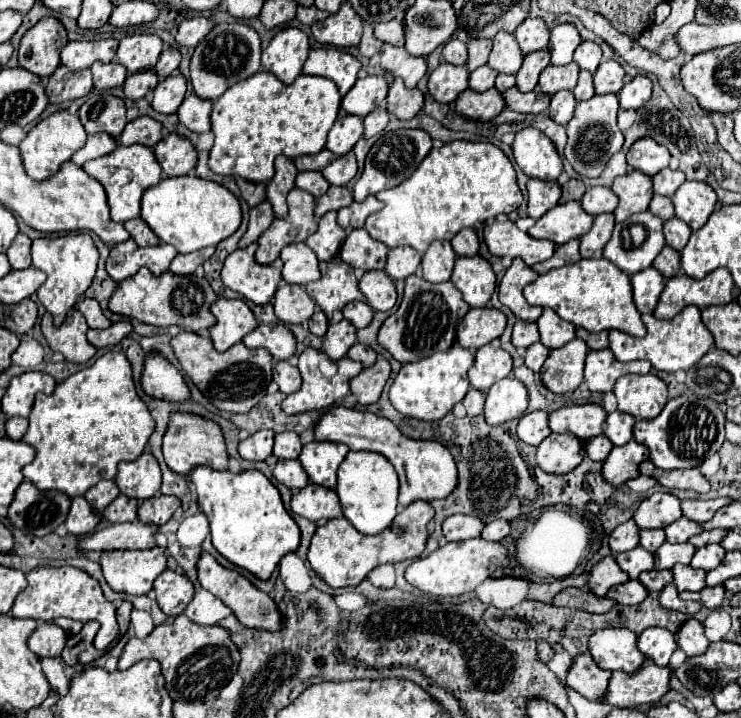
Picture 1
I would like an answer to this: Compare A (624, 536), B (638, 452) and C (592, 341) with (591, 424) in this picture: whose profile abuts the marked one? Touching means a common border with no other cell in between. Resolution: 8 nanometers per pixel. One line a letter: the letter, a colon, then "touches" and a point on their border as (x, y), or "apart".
A: apart
B: apart
C: apart

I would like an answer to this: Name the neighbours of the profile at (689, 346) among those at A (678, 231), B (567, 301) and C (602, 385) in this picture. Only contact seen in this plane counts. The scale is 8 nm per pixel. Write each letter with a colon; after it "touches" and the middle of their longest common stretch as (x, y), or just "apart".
A: apart
B: touches (632, 334)
C: touches (631, 360)

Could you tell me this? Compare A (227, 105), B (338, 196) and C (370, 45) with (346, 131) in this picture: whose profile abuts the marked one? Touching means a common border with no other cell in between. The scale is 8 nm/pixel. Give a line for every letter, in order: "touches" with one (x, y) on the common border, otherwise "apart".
A: touches (329, 130)
B: apart
C: apart

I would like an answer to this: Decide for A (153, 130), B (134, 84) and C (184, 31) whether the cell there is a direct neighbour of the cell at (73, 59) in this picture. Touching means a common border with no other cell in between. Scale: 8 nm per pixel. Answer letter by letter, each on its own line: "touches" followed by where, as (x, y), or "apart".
A: apart
B: apart
C: apart

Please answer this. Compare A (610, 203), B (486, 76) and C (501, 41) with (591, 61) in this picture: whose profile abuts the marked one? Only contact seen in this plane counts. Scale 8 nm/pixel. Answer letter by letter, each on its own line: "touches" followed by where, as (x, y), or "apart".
A: apart
B: apart
C: apart

